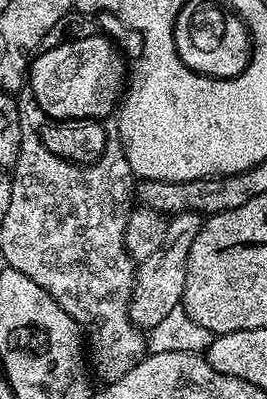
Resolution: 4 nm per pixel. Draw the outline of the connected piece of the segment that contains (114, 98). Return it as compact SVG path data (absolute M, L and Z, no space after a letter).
M87 35L50 47L38 52L29 65L27 89L28 92L31 91L38 105L36 108L51 121L103 121L112 112L114 114L122 98L127 77L127 65L125 69L123 59L114 45L101 35Z

